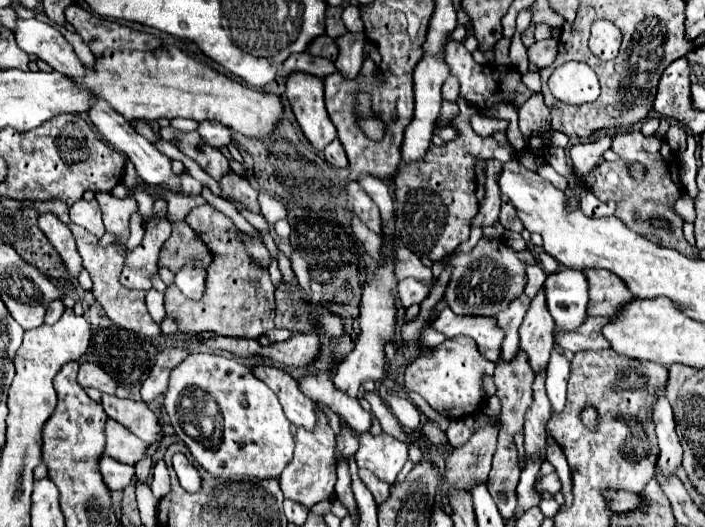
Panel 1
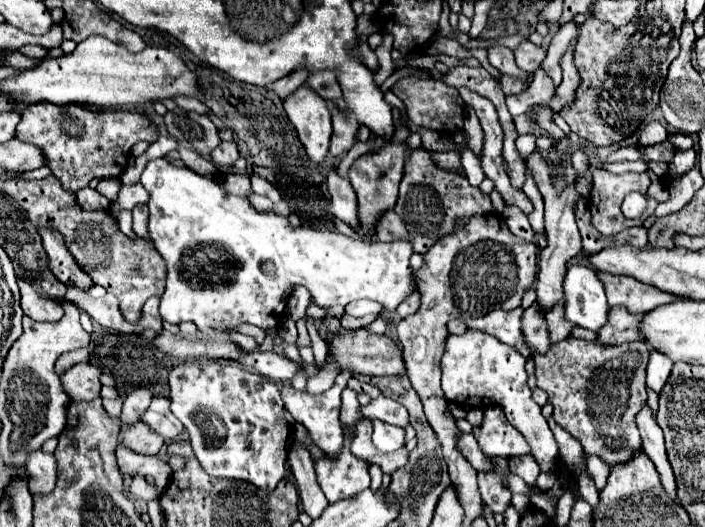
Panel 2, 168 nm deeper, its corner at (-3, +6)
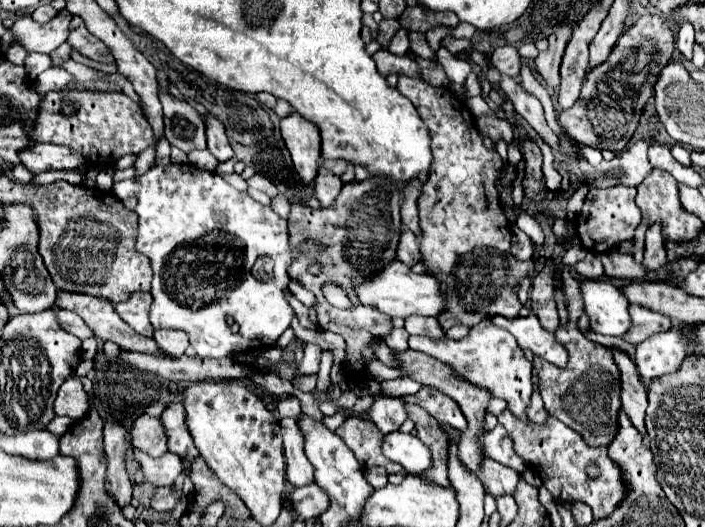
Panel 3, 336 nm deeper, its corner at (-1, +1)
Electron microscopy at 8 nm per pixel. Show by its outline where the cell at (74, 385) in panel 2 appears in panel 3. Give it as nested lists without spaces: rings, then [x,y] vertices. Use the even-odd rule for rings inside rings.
[[[71,376],[59,388],[57,402],[55,402],[55,414],[67,416],[71,420],[79,420],[87,412],[89,412],[89,402],[87,402],[87,394],[81,386],[81,380],[77,376]]]

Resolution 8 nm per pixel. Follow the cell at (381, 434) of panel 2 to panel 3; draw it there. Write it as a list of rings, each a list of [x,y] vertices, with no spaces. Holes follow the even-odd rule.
[[[391,432],[383,438],[383,454],[393,462],[401,464],[403,470],[411,476],[423,474],[431,468],[431,452],[429,448],[413,434]]]

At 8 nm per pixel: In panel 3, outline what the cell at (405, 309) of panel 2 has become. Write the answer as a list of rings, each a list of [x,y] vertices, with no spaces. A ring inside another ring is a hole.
[[[427,316],[405,318],[405,330],[409,334],[421,334],[421,336],[429,336],[429,338],[443,338],[445,336],[437,318],[427,318]]]

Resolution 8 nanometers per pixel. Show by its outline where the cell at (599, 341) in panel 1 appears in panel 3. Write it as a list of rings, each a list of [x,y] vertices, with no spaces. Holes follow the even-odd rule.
[[[631,304],[629,306],[629,314],[633,318],[633,326],[631,330],[623,336],[625,342],[629,344],[637,344],[643,342],[645,338],[657,334],[657,332],[665,332],[671,328],[671,320],[665,318],[659,312],[653,312],[649,308],[643,308],[639,304]]]

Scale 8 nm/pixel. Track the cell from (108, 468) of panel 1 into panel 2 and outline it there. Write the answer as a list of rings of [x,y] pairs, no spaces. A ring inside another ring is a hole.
[[[123,445],[117,447],[117,463],[119,463],[119,471],[125,477],[133,477],[133,475],[149,475],[153,477],[155,485],[161,485],[161,491],[169,485],[171,481],[171,467],[169,463],[165,463],[163,459],[155,457],[155,455],[139,455]]]

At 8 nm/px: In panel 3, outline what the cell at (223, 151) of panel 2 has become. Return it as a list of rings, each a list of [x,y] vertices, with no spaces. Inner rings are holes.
[[[205,114],[205,128],[207,128],[207,148],[211,150],[211,154],[219,162],[233,158],[233,150],[231,150],[229,140],[227,140],[225,126],[217,118],[213,118],[211,114]]]

